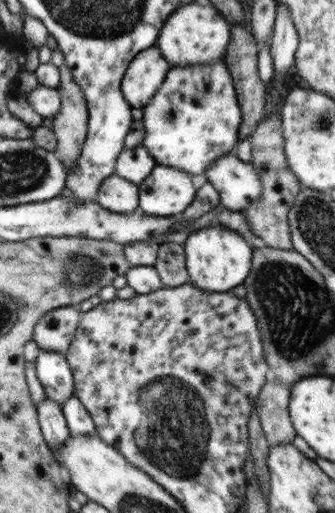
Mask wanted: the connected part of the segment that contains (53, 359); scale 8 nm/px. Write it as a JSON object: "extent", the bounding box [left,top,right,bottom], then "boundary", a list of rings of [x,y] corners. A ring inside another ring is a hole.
{"extent":[35,350,74,406],"boundary":[[[40,350],[35,362],[46,396],[62,406],[74,394],[74,378],[66,353]]]}

